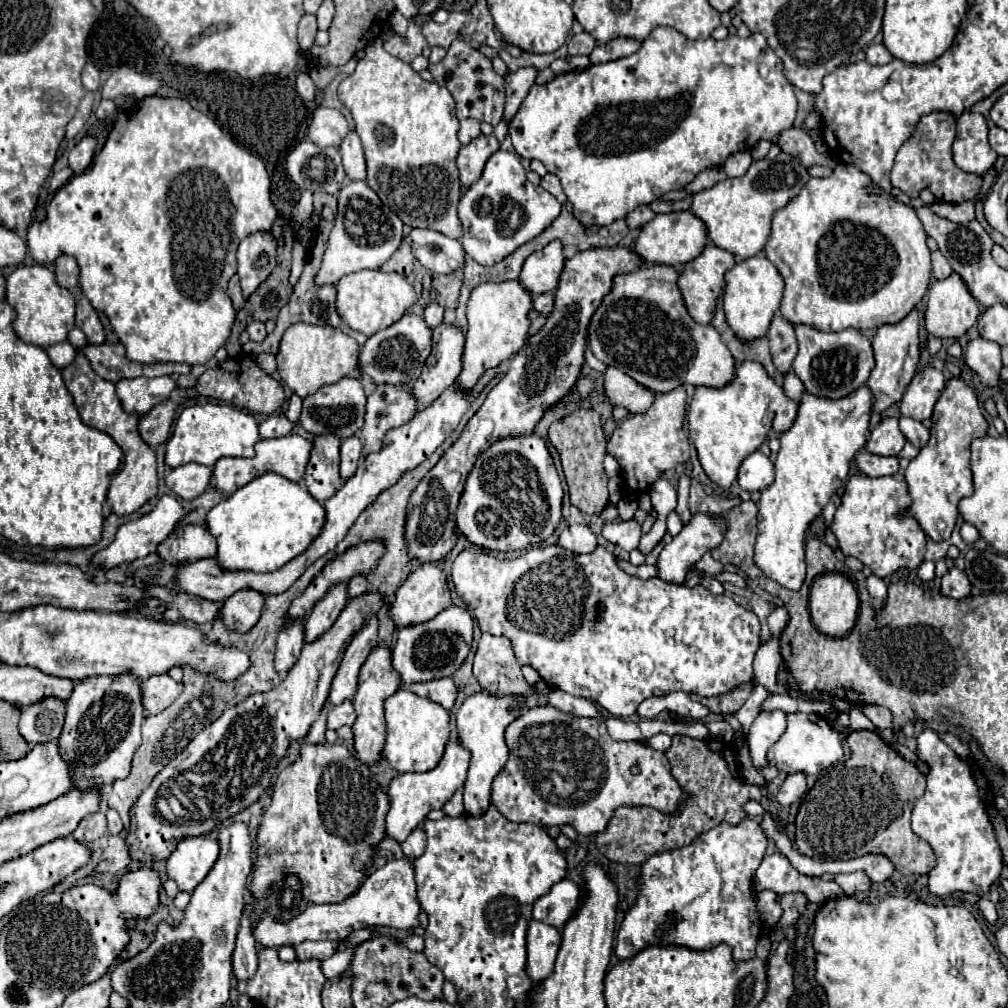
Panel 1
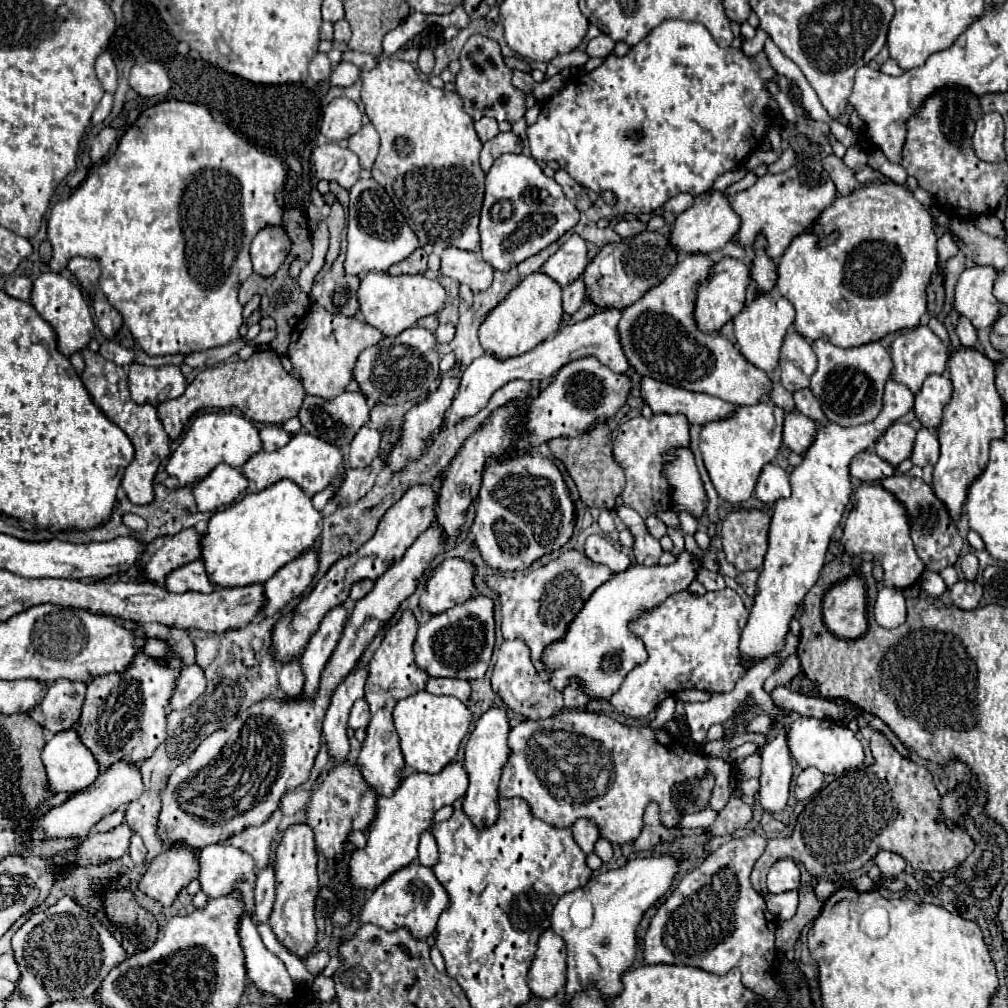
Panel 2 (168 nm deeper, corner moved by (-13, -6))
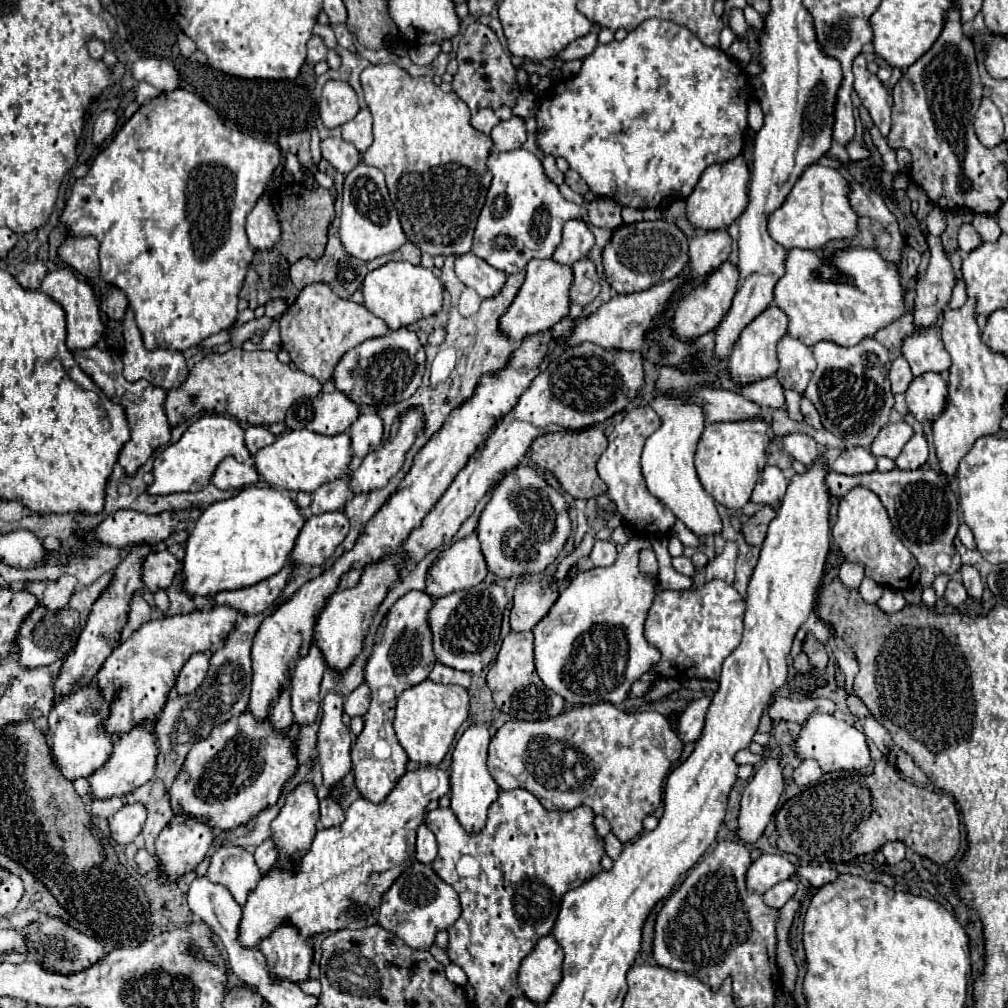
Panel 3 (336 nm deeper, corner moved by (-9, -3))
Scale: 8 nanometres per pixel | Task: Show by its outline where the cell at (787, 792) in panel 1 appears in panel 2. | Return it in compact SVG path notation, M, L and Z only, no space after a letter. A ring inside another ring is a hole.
M817 767L803 769L795 779L797 799L803 801L803 799L809 799L813 793L817 793L821 789L821 785L823 785L823 779L825 779L825 775Z

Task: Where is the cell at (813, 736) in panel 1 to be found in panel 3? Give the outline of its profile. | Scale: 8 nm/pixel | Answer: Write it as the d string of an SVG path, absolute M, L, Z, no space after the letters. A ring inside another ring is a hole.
M811 714L807 722L801 726L795 742L793 742L793 754L799 760L813 758L819 762L823 772L833 770L861 770L869 764L869 748L865 742L865 734L859 732L855 726L849 726L843 720L837 720L835 716L827 714Z

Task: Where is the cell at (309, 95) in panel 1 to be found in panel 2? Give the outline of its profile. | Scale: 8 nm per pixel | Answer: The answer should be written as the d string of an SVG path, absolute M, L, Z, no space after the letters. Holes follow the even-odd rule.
M317 53L317 55L311 59L309 75L311 75L311 79L313 79L315 83L329 79L329 75L331 75L331 63L329 63L329 57L327 57L325 53Z

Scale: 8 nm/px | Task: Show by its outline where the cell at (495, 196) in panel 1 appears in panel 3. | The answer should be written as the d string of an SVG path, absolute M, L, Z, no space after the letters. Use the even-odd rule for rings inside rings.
M523 148L493 152L487 160L487 168L493 174L493 182L477 220L473 254L505 274L519 272L533 258L551 258L561 242L563 224L579 218L583 206L565 200L559 188L545 176L541 160Z

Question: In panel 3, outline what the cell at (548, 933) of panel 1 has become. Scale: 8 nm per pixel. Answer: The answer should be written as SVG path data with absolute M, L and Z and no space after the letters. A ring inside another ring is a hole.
M551 934L543 936L535 944L531 954L521 962L519 986L523 994L537 1004L545 1004L553 988L561 982L561 964L563 964L561 946Z

